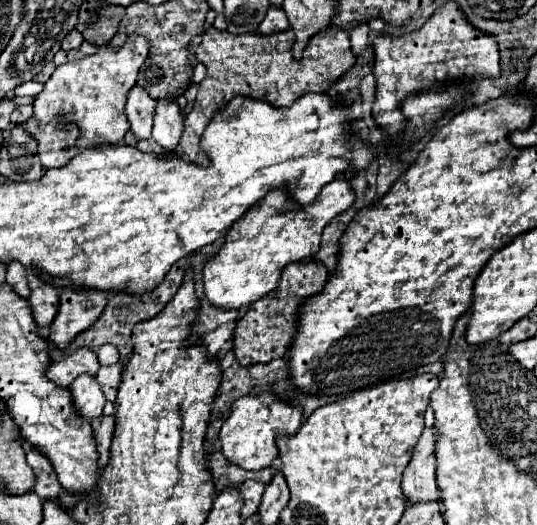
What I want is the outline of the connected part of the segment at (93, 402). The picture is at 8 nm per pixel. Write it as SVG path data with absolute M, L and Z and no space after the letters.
M91 374L77 376L75 382L71 384L71 394L73 394L73 400L75 400L77 410L87 420L103 414L105 396L103 396L103 392L101 392L95 376L91 376Z

